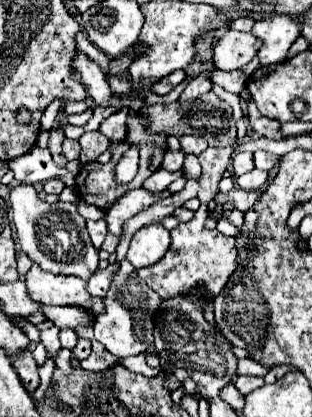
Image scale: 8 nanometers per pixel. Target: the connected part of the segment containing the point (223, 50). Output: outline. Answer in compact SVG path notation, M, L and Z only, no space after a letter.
M228 29L214 47L214 65L222 71L234 71L244 67L260 49L260 39L252 33Z

